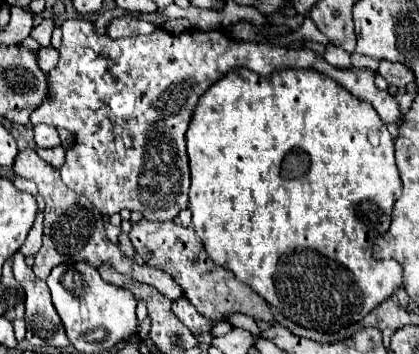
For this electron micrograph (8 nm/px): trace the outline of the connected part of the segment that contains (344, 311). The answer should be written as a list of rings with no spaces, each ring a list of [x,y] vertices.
[[[236,68],[230,70],[222,80],[212,84],[206,90],[206,94],[202,94],[202,100],[198,100],[198,108],[194,110],[194,120],[190,122],[190,128],[186,132],[186,140],[192,176],[190,212],[196,236],[204,242],[206,252],[212,256],[216,264],[232,270],[238,280],[248,284],[288,320],[304,328],[332,334],[352,324],[358,324],[366,314],[370,314],[376,306],[388,300],[402,286],[402,268],[396,264],[396,260],[376,262],[372,256],[364,254],[364,250],[368,248],[366,242],[362,242],[364,246],[360,246],[362,238],[380,236],[388,230],[392,220],[392,206],[402,194],[402,180],[394,160],[392,136],[386,124],[378,120],[378,112],[374,112],[370,104],[364,104],[364,100],[350,96],[350,92],[334,84],[334,80],[314,70],[280,70],[274,72],[272,78],[264,78],[246,68]]]

